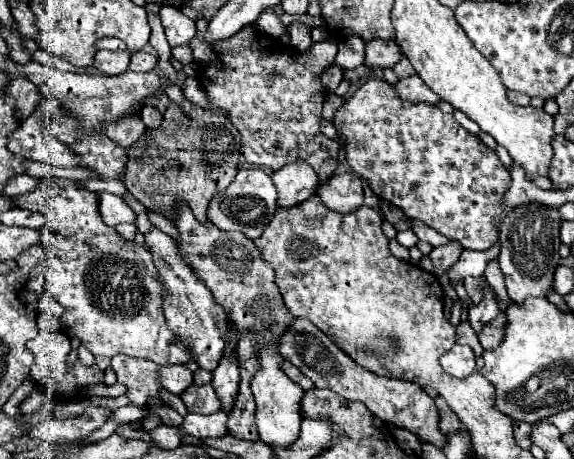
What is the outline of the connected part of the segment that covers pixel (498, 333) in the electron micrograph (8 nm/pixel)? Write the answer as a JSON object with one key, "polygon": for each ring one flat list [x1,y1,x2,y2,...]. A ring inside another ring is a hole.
{"polygon":[[500,313,496,319,492,319,486,325,482,325,482,331,478,333,480,345,484,349,494,349,502,341,502,337,504,337,504,325,506,325,504,313]]}

